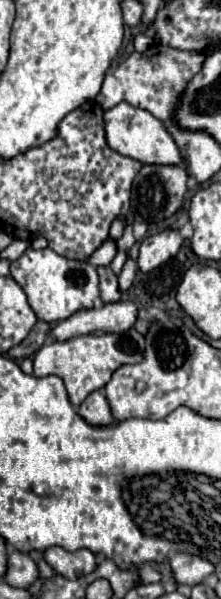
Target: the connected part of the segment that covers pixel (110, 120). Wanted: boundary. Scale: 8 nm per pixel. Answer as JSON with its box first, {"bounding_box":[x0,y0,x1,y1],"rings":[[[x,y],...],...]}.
{"bounding_box":[104,102,184,166],"rings":[[[120,102],[120,106],[114,106],[112,110],[104,112],[104,128],[106,128],[108,146],[122,156],[134,158],[142,164],[166,164],[166,166],[184,164],[178,144],[168,134],[168,130],[164,130],[164,124],[158,118],[154,118],[152,114],[148,114],[148,110]]]}

